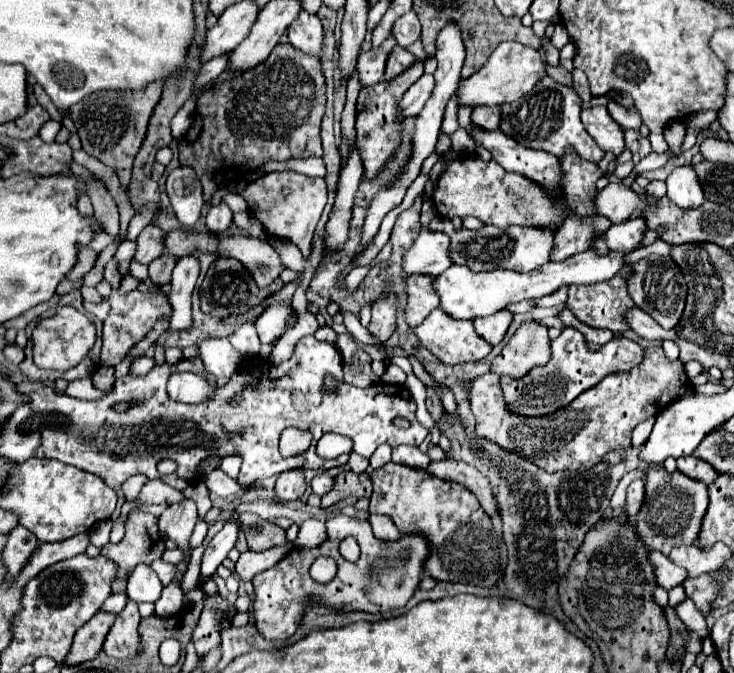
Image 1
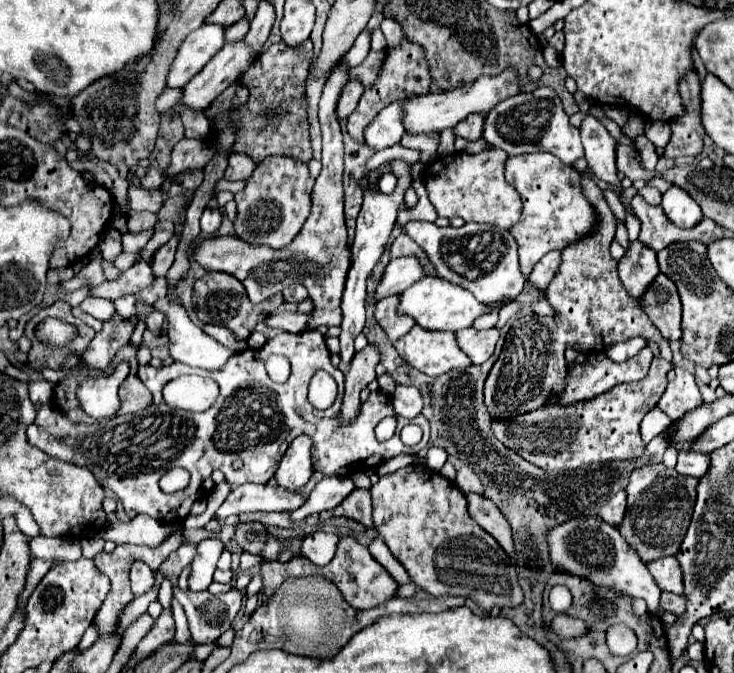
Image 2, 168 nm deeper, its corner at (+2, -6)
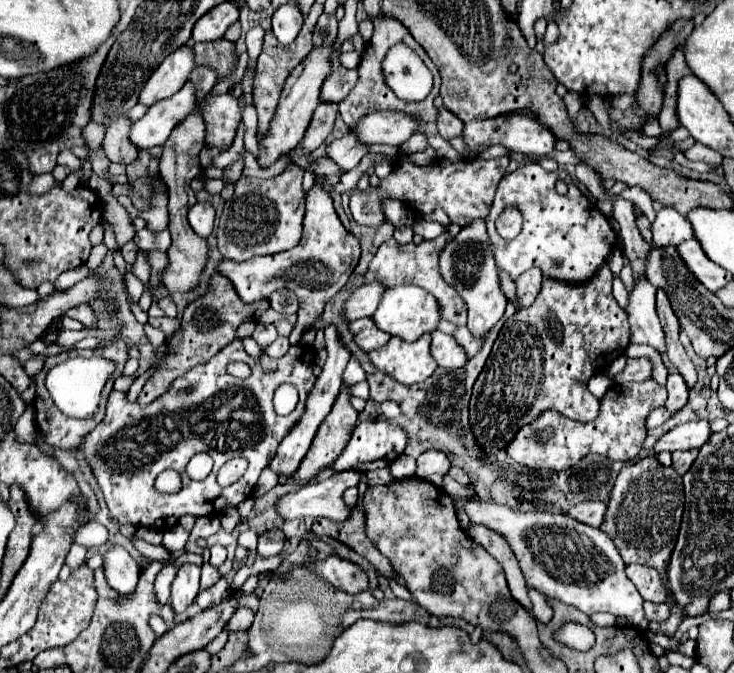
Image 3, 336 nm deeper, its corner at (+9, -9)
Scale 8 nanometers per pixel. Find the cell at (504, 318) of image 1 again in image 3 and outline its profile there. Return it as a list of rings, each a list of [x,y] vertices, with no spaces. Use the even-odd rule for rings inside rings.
[[[442,331],[432,333],[432,357],[444,369],[458,369],[468,363],[464,347],[452,337]]]

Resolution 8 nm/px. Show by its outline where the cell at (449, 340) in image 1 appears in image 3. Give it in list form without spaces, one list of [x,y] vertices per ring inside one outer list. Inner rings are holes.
[[[430,333],[414,343],[392,337],[384,347],[370,351],[370,359],[378,369],[404,385],[422,383],[438,369],[438,363],[430,355],[430,339]]]

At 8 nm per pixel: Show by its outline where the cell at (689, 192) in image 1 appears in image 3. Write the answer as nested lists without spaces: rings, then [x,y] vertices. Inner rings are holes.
[[[662,207],[652,223],[654,233],[654,247],[668,247],[684,243],[686,239],[694,237],[694,229],[690,227],[690,221],[674,211],[672,207]]]

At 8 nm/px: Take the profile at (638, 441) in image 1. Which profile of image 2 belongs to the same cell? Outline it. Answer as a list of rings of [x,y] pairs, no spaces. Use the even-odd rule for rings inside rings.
[[[657,406],[651,412],[647,412],[643,422],[647,422],[647,442],[651,442],[655,436],[659,436],[671,424],[671,420]]]

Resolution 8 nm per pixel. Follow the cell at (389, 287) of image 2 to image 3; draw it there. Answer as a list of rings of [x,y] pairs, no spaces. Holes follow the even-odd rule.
[[[366,283],[360,289],[356,289],[344,307],[346,319],[354,321],[360,317],[370,317],[376,311],[384,291],[386,287],[382,287],[380,283]]]

